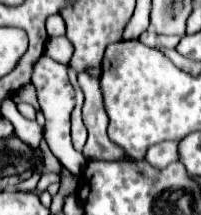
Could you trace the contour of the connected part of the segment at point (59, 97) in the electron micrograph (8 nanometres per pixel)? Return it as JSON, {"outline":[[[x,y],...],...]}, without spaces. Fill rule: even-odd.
{"outline":[[[43,54],[35,66],[33,66],[33,74],[31,74],[31,84],[35,86],[37,90],[37,100],[41,104],[41,110],[45,114],[45,138],[47,138],[47,144],[51,148],[51,152],[57,156],[57,160],[67,166],[73,174],[81,174],[83,172],[83,166],[87,164],[87,160],[83,158],[81,152],[77,152],[73,146],[71,146],[71,136],[69,136],[69,114],[75,106],[75,90],[69,82],[69,76],[67,76],[67,66],[65,64],[59,64],[55,62],[53,58],[49,58],[47,54]]]}

